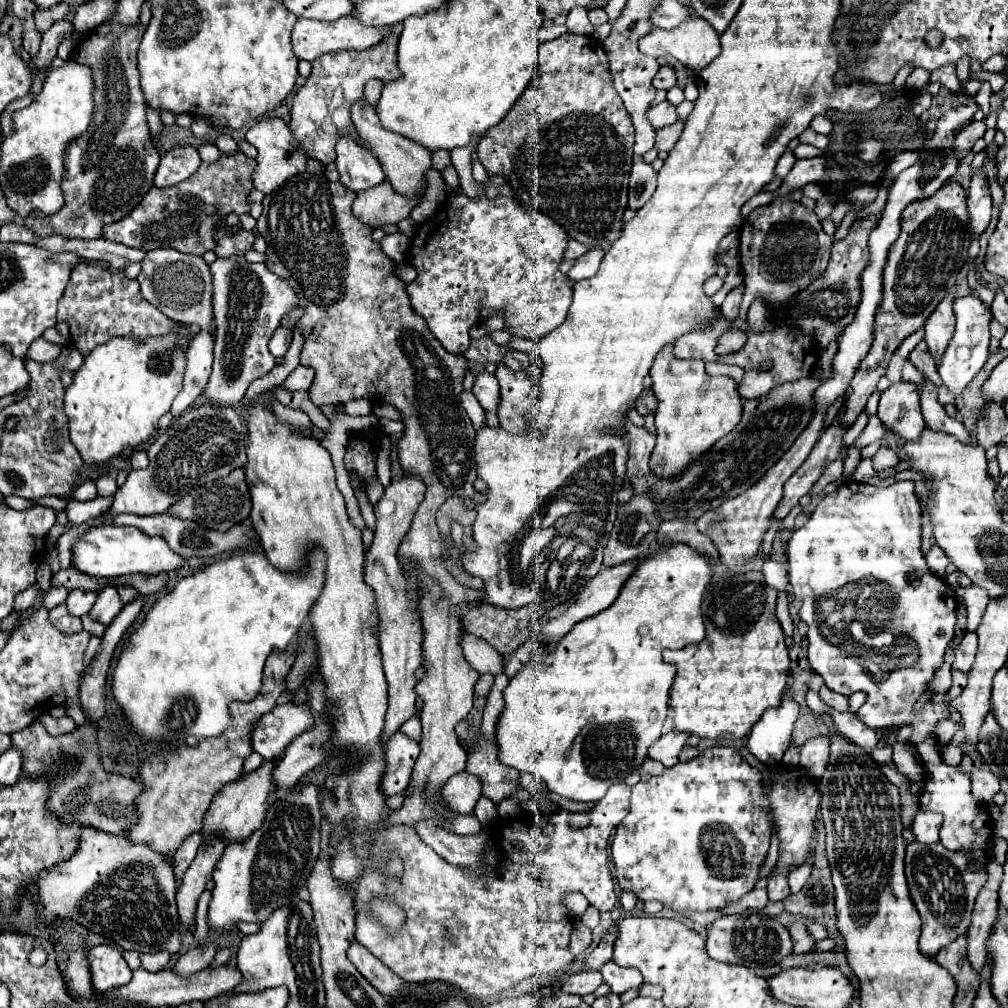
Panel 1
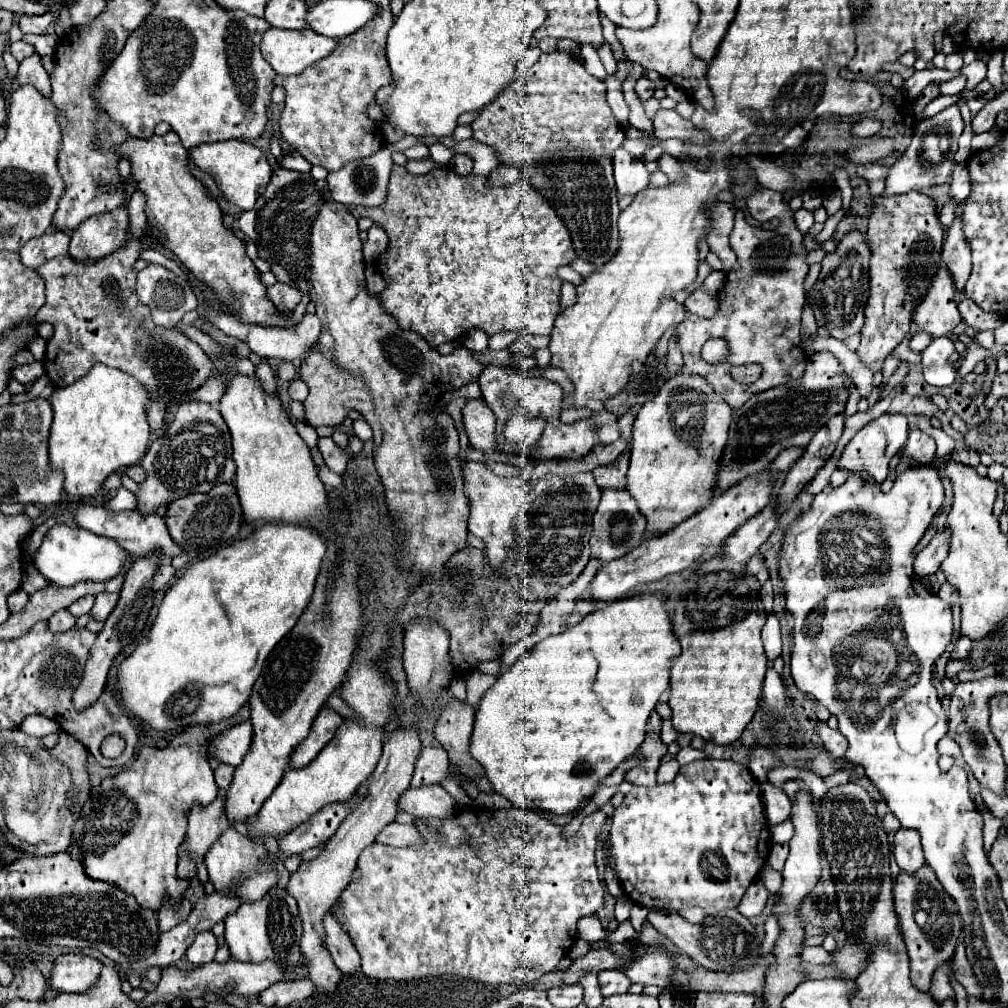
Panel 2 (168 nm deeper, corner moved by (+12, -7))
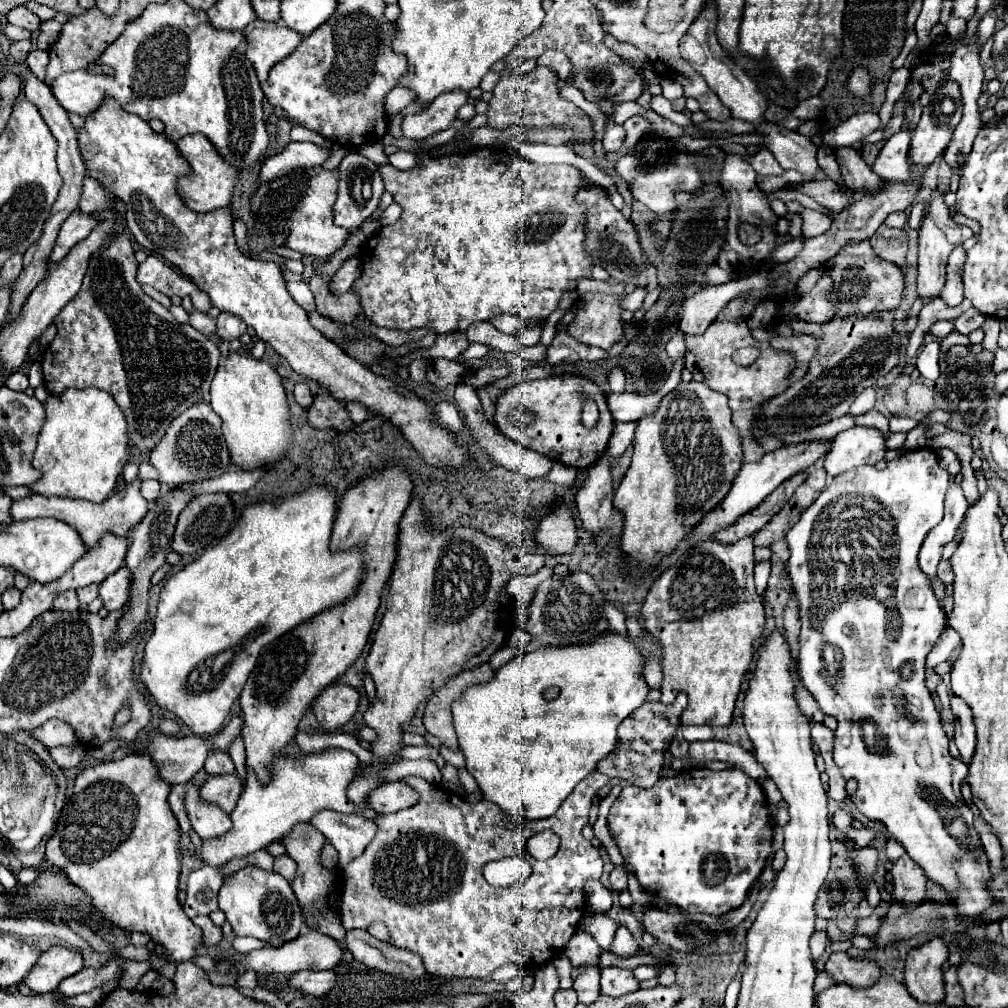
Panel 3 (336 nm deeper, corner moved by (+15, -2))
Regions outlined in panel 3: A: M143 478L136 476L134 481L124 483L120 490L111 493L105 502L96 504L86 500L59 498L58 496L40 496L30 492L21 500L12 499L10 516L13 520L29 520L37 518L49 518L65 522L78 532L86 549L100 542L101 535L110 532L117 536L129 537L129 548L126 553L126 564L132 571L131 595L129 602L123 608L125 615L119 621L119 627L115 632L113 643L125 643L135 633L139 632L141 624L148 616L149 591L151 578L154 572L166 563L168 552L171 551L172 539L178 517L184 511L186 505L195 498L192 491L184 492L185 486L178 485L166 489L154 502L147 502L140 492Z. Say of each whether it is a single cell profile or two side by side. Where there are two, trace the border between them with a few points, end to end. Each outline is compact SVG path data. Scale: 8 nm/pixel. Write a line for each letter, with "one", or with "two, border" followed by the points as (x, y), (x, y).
A: two, border (149, 503), (147, 511), (128, 535)

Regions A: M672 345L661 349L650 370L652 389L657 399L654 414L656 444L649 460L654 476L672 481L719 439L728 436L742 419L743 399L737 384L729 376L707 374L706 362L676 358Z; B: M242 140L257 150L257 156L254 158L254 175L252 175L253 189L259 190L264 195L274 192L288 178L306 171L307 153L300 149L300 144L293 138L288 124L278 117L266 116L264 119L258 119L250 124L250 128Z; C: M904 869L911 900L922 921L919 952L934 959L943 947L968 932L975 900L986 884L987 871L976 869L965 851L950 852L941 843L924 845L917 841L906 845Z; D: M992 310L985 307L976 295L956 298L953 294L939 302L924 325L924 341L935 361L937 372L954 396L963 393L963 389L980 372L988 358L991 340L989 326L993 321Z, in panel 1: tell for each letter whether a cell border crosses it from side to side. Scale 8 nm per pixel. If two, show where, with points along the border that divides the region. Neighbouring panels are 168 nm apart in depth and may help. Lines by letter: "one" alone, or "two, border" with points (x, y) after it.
A: one
B: one
C: one
D: two, border (956, 298), (952, 305), (955, 317), (954, 331), (938, 361)

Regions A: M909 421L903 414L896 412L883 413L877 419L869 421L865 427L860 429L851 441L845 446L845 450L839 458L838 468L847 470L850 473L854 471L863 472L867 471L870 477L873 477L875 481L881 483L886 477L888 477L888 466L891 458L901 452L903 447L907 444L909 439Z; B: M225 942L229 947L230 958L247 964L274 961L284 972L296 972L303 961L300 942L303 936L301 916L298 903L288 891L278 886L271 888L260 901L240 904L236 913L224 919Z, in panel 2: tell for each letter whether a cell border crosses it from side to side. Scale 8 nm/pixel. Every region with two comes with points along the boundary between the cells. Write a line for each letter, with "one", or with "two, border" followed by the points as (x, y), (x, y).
A: one
B: one

